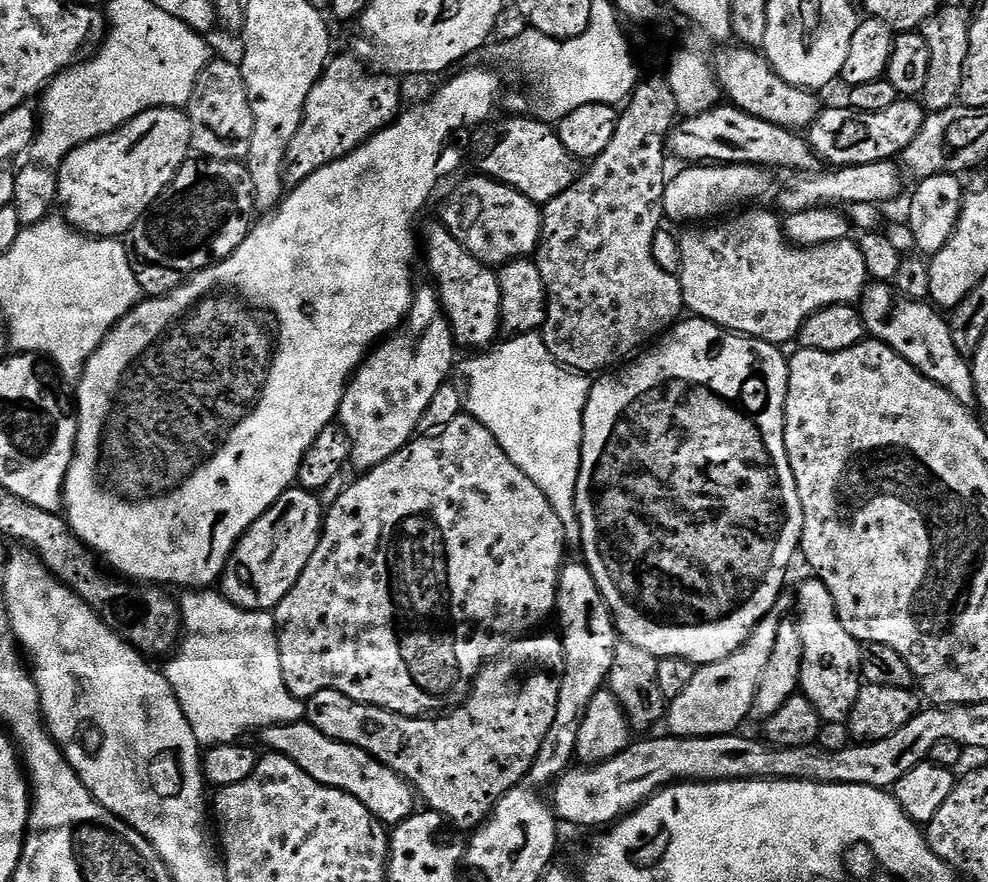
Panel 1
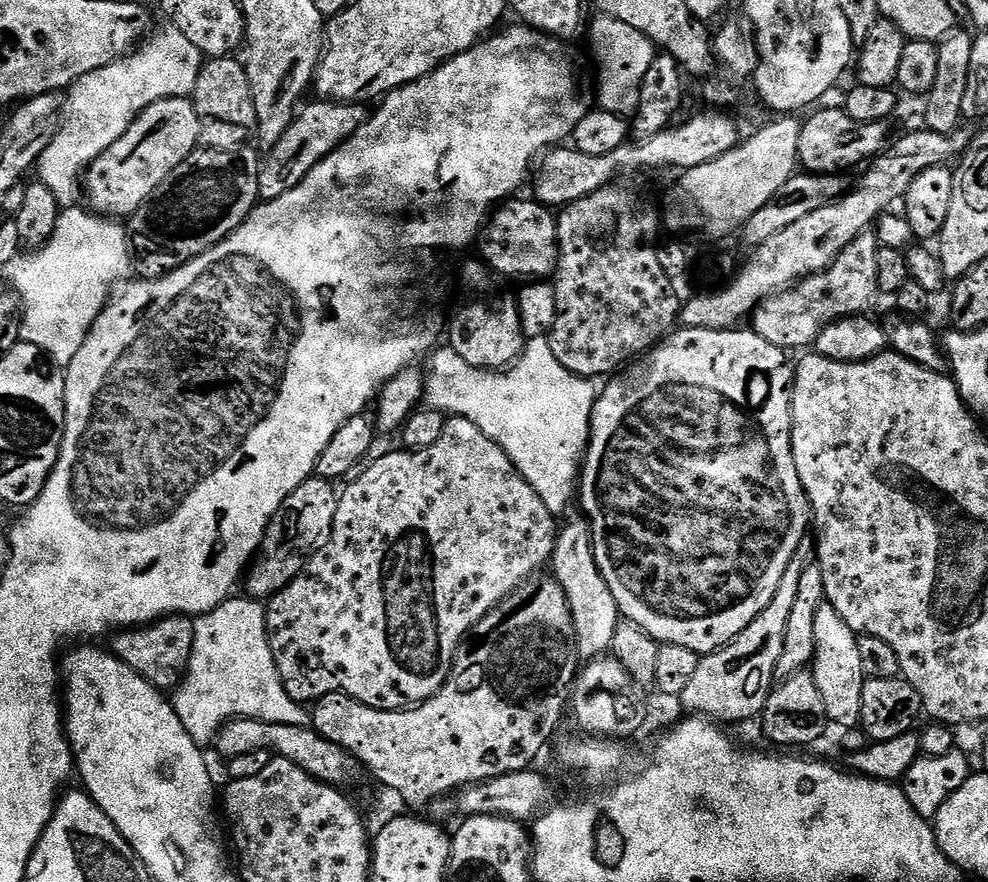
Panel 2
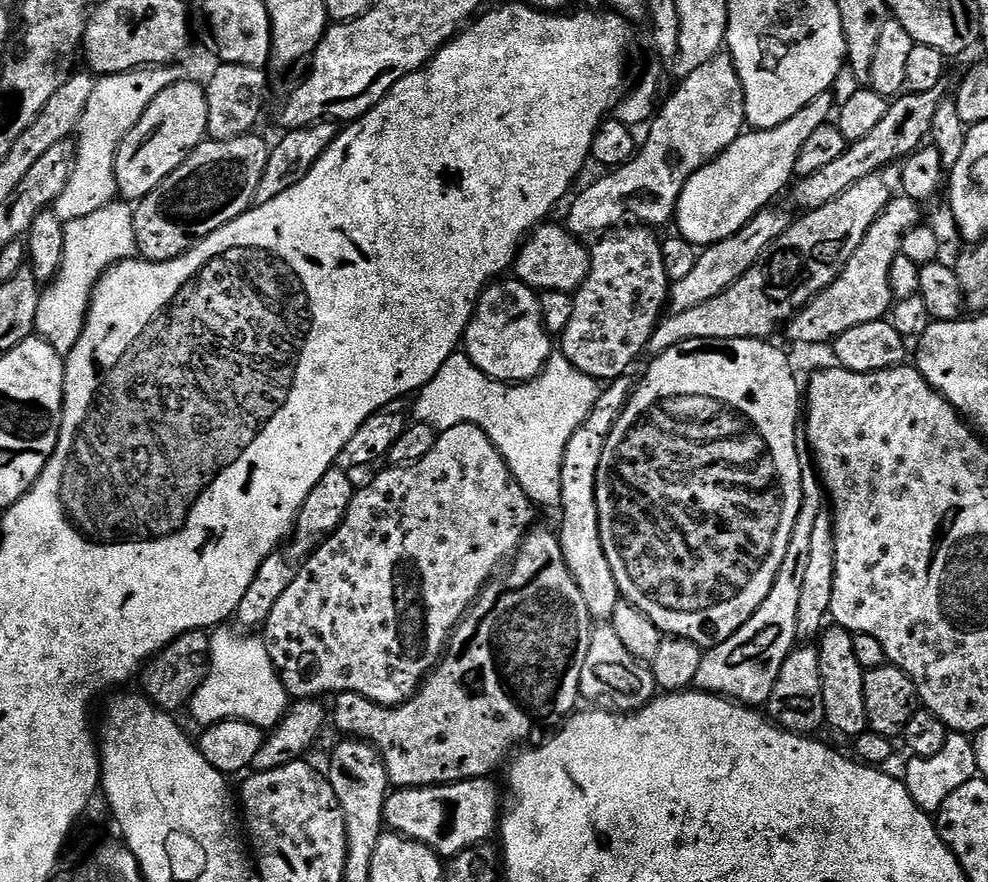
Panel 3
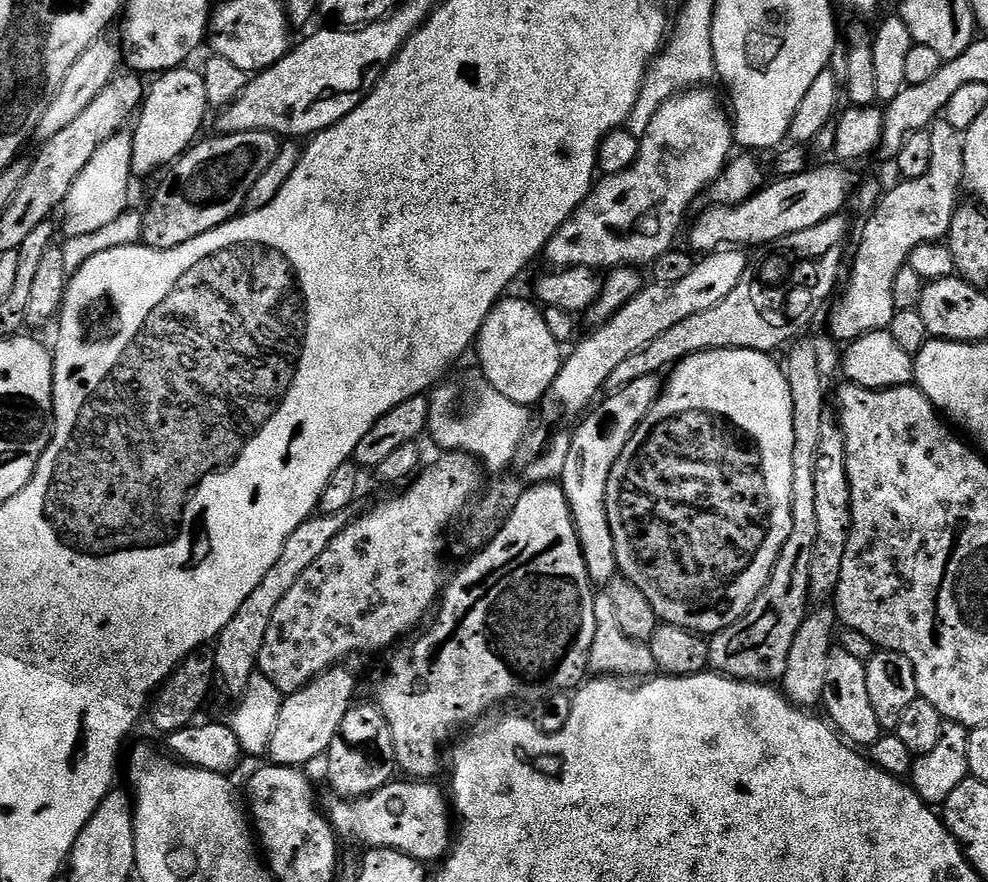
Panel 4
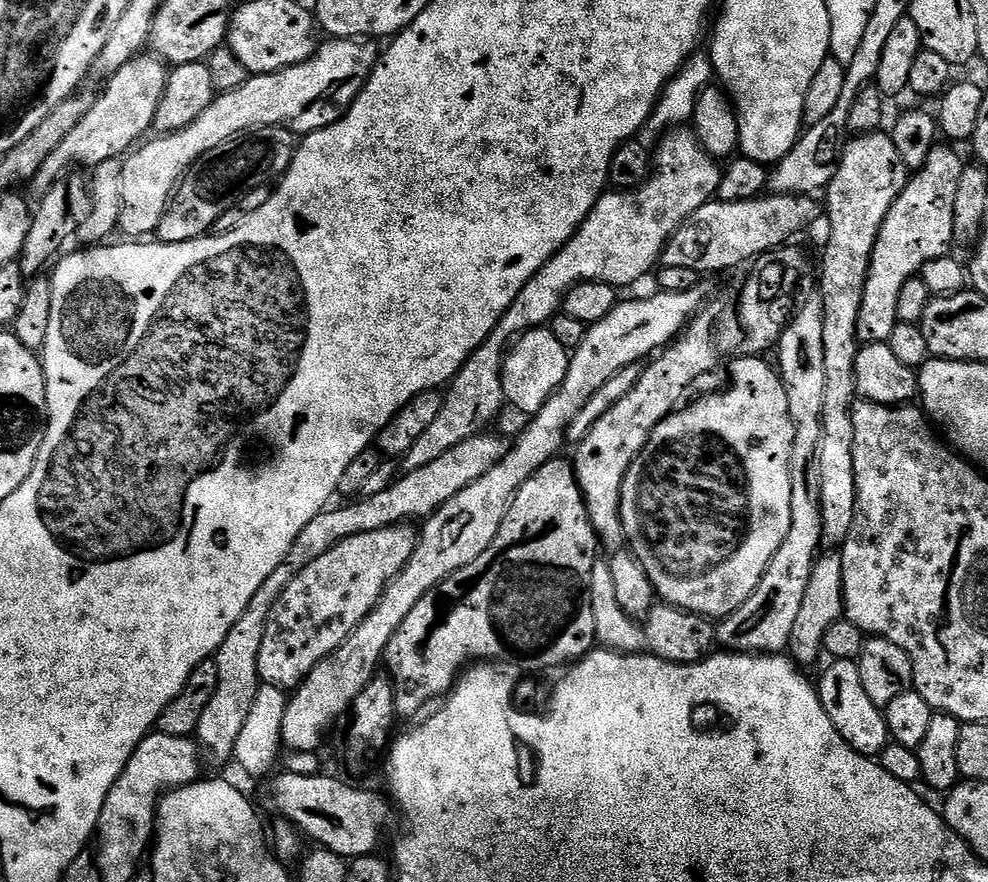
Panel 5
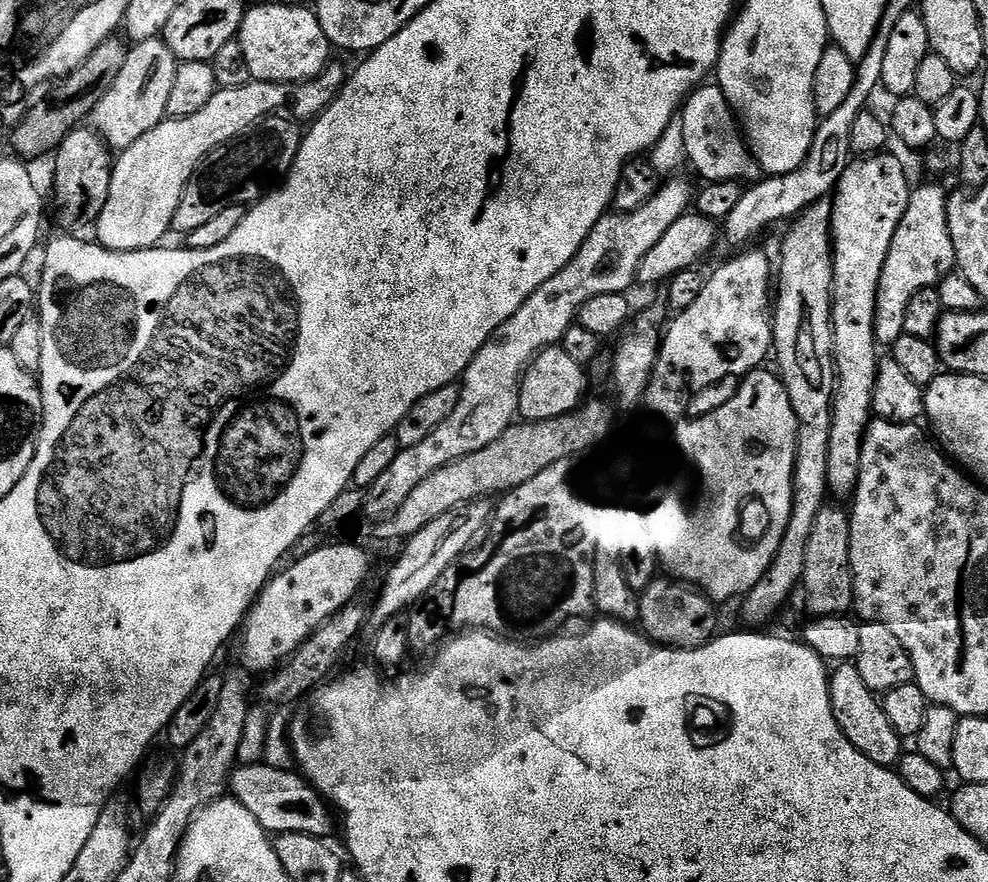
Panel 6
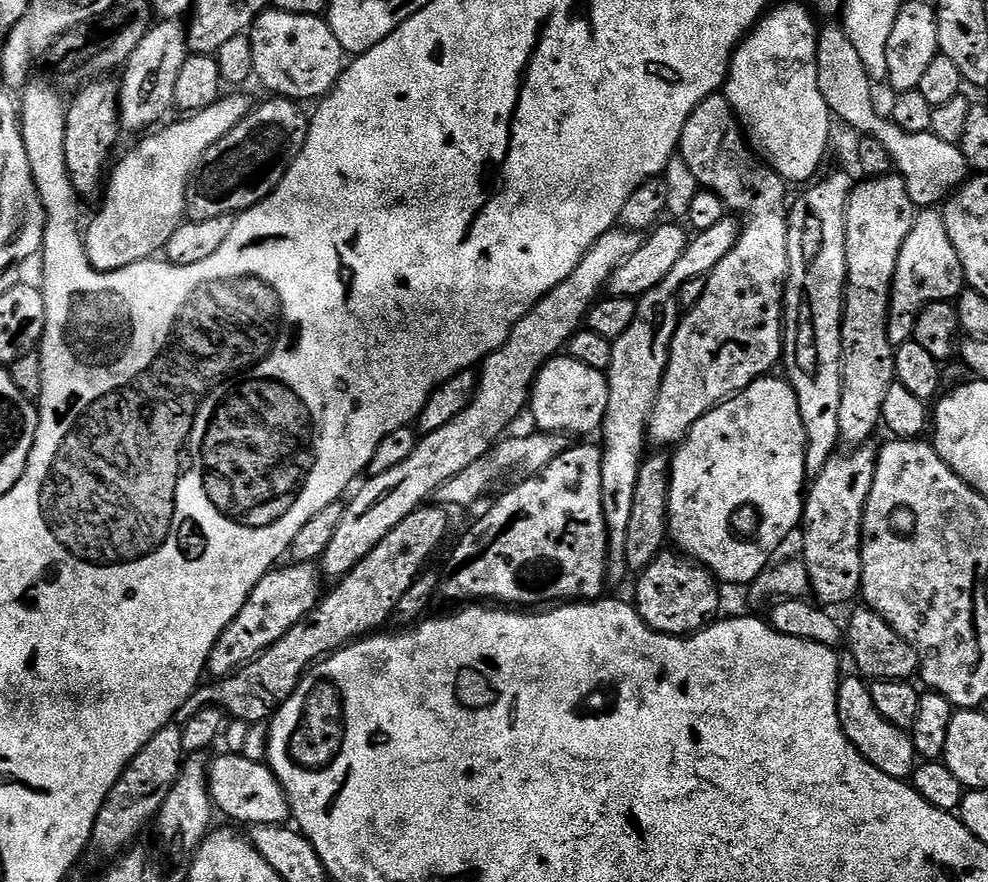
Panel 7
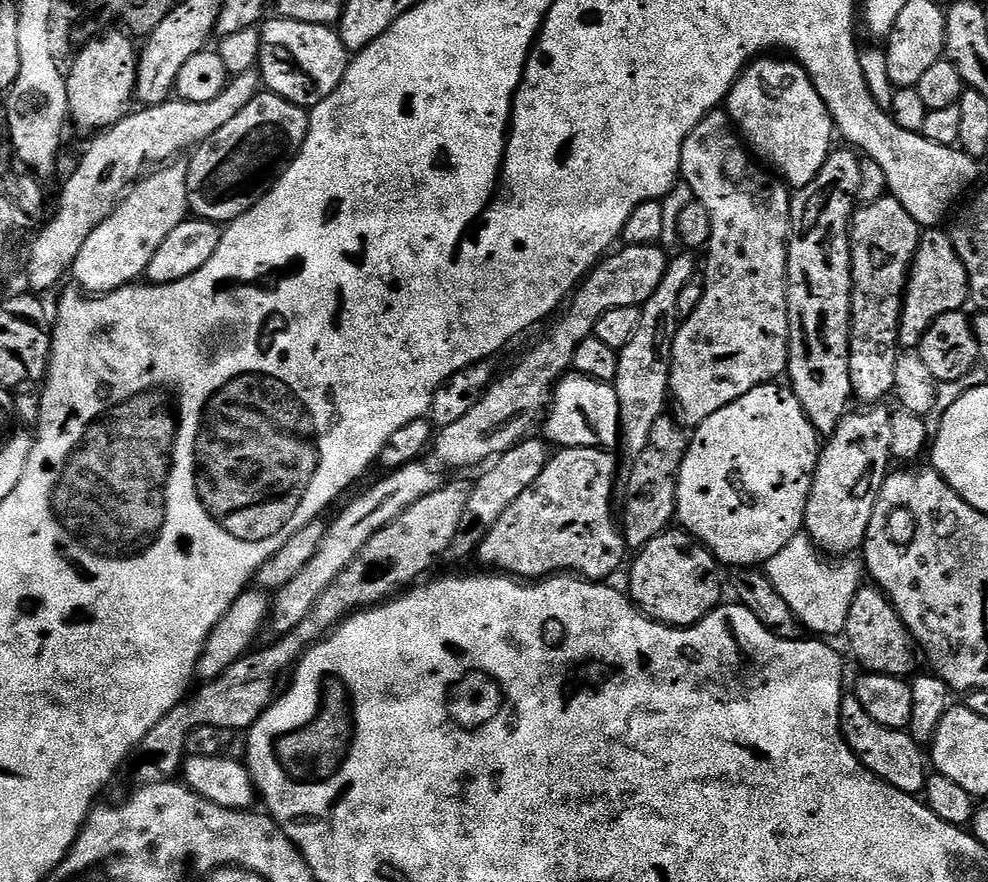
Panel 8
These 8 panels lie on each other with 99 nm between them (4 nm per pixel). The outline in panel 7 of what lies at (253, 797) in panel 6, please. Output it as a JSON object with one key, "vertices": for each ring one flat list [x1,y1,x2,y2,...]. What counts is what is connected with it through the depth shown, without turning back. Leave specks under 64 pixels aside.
{"vertices":[[224,752,209,763,208,789,215,809,230,819,256,827,283,825,291,817,291,808,281,784,263,761,256,762,246,754]]}

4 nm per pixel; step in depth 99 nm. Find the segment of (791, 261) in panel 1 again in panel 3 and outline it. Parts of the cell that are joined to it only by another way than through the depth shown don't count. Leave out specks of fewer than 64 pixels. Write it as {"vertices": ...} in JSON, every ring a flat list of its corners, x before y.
{"vertices":[[900,194,889,200,884,207,884,212,878,214,874,226,866,230,866,238,862,238,862,246,854,250,850,262,842,270,839,278,832,283,829,288,822,290,810,303,800,309,791,320,787,321,786,332,792,340,797,340,800,344,824,344,836,339,836,337,846,334,846,330,854,330,854,326,866,326,866,322,885,319,893,307,894,301,890,290,890,266,894,266,894,258,901,256,900,247,904,241,904,235,911,228,921,227,920,220,921,205,906,195]]}

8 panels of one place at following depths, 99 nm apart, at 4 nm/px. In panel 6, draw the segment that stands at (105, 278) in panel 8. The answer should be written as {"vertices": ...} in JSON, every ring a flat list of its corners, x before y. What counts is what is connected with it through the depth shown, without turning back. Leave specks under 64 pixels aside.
{"vertices":[[261,80,237,88,222,88,212,95,202,110,198,110,198,114,190,114,186,118,166,118,154,126,154,130,142,134,138,142,123,149,115,157,110,178,110,198,106,198,106,206,96,219,95,239,103,248,115,252,137,252,157,247,163,241,160,239,172,232,172,219,182,202,182,194,205,158,218,146,243,137,251,129,248,128,251,124,259,125,265,118,279,113,280,107,288,100,288,92,289,85,267,84]]}

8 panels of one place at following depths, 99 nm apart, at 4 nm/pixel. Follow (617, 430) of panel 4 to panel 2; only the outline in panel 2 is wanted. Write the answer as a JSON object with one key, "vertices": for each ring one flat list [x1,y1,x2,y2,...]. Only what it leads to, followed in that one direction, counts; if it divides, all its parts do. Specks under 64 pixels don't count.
{"vertices":[[577,514,565,528,563,525,559,529,550,568,568,599,574,618,576,648,580,651,581,661,589,662,596,657,603,657,612,647,614,630,622,617,616,605,615,591,606,586,606,578,602,578,596,565,592,549,592,532,588,529,587,519,583,515]]}

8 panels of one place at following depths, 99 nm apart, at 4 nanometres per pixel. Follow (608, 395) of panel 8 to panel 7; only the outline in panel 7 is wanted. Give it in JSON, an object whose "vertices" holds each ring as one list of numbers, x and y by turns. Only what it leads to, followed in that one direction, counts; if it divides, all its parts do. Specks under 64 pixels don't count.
{"vertices":[[557,354,546,361,530,389,530,413,535,427,542,432,563,432,572,438,588,438,591,432,603,429,607,401,607,375,567,354]]}

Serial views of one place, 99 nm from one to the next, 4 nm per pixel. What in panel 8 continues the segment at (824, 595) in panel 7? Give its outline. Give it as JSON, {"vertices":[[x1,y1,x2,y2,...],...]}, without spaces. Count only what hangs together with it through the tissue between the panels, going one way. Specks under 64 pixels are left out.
{"vertices":[[883,403,874,404,871,406,860,406,855,410,849,410,845,412,842,422,838,422,838,426,834,430,832,436,827,437,826,443,821,447,820,450,820,461,816,467,816,473,812,479,812,485,810,486,810,494,808,495,808,501,806,502,806,510,804,511,804,527,803,531,806,533,809,540,816,545,817,548,823,550,829,557,832,558,844,558,855,550,863,549,864,539,866,538,866,530,870,526,870,518,874,515,874,506,878,502,878,494,882,490,882,482,888,477,890,471,890,465,893,463,894,457,892,455,892,447,890,446,891,441,891,427,890,422,892,421,892,412,889,409,884,409]]}

